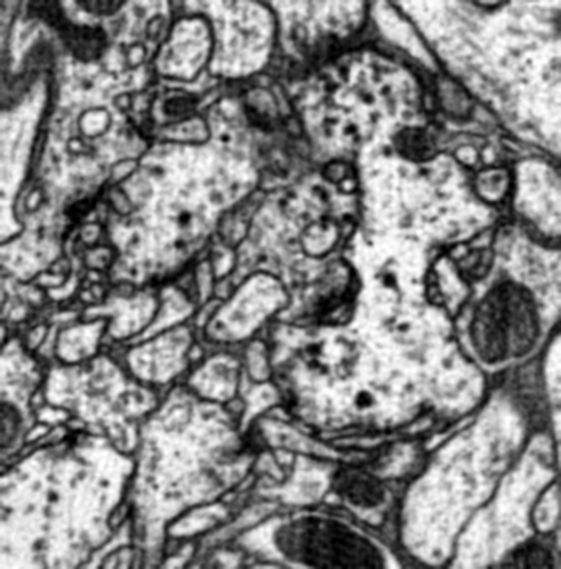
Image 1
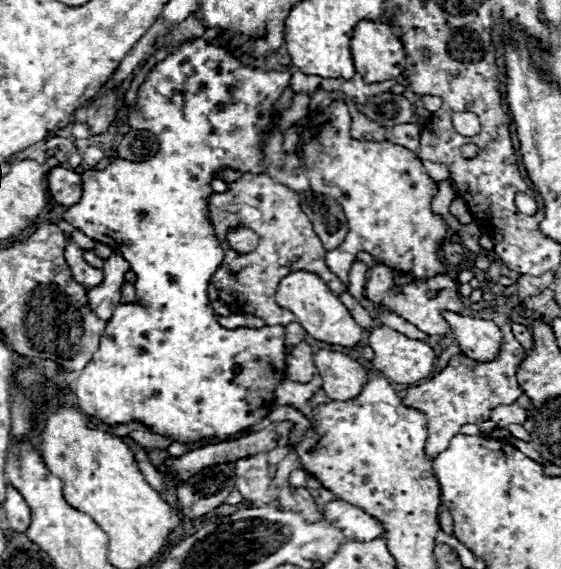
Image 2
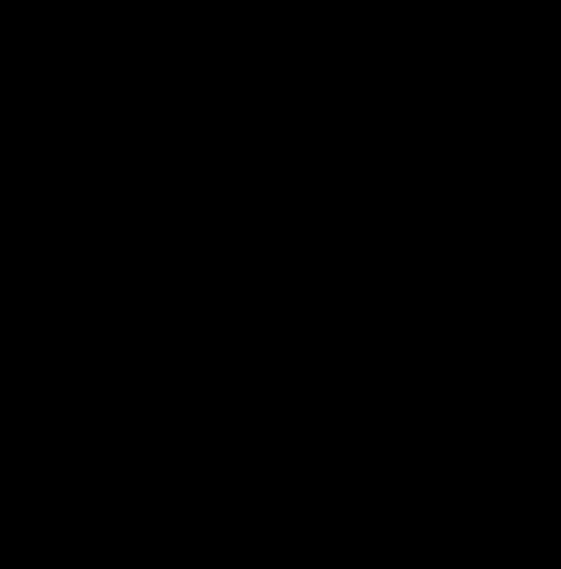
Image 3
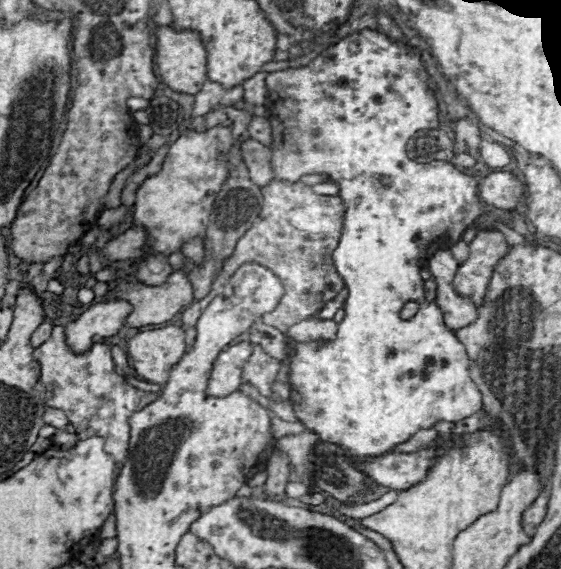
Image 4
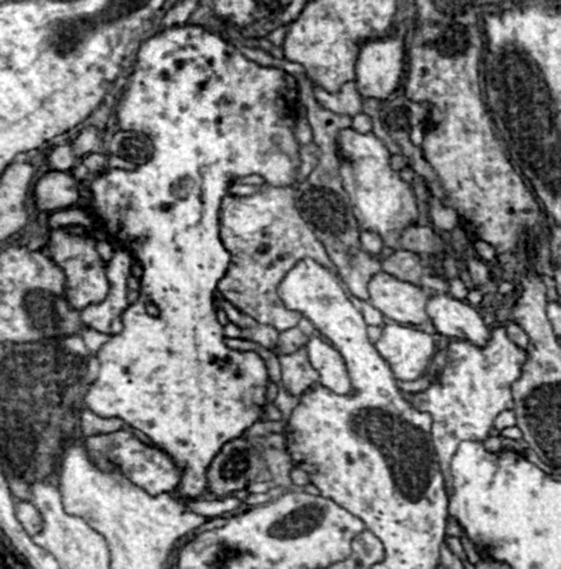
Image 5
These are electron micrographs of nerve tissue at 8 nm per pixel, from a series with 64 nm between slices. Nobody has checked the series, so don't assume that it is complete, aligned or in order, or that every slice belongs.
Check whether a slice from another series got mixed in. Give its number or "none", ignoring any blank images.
none

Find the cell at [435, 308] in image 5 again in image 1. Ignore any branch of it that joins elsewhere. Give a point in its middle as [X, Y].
[77, 342]

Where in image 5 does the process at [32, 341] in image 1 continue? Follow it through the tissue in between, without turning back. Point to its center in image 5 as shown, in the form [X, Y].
[516, 334]

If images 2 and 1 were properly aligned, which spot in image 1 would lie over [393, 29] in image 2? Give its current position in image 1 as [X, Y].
[167, 29]

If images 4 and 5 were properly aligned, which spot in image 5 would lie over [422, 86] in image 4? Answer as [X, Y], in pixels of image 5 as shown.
[138, 86]

